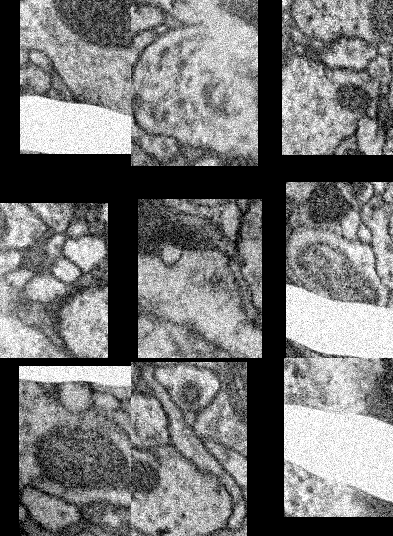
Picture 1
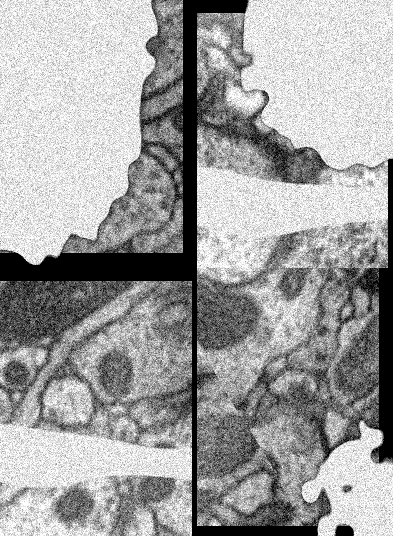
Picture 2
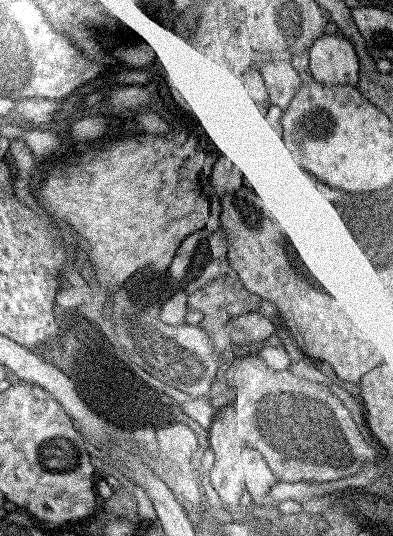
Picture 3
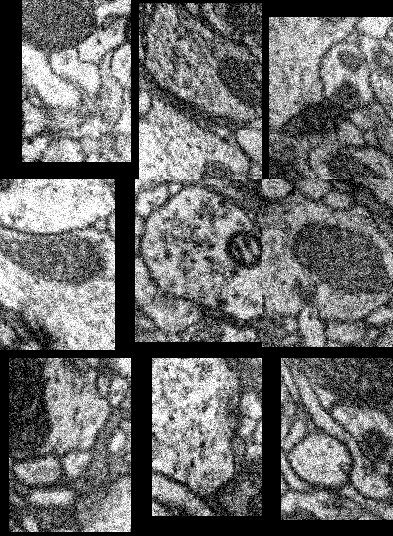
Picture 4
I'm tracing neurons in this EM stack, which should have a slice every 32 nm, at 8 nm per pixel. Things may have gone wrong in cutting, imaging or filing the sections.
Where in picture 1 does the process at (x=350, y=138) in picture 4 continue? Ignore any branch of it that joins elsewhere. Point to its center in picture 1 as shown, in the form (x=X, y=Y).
(x=351, y=220)

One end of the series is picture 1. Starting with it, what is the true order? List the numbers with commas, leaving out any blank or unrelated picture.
1, 2, 3, 4

